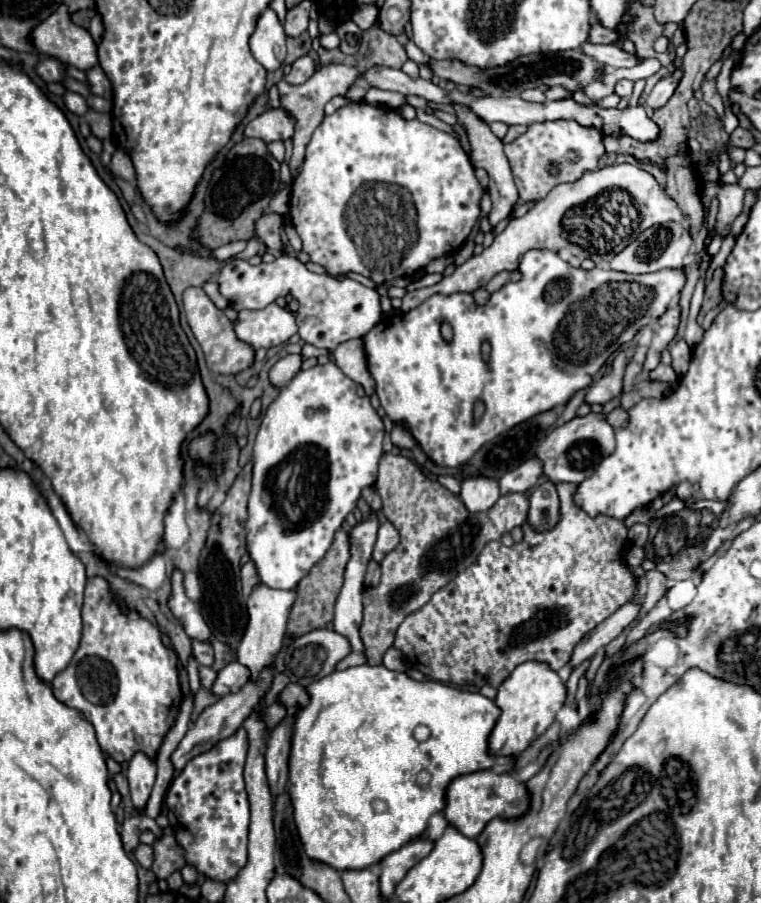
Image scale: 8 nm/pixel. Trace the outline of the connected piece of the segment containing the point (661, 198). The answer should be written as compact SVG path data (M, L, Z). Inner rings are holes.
M620 163L608 165L596 171L586 171L574 183L556 185L544 199L538 199L536 205L522 217L514 217L506 229L494 237L494 243L484 249L480 255L470 257L464 265L456 267L450 277L444 277L440 283L424 289L416 289L404 295L402 311L410 311L424 303L428 297L442 293L474 293L476 289L484 287L496 273L500 271L514 271L522 259L522 255L530 249L550 249L560 251L568 249L576 257L590 257L598 253L598 261L610 261L618 255L630 241L634 241L642 231L652 225L664 221L684 221L684 213L680 211L678 203L666 195L654 175L644 171L634 163ZM624 205L624 217L622 217ZM608 215L608 223L606 223Z

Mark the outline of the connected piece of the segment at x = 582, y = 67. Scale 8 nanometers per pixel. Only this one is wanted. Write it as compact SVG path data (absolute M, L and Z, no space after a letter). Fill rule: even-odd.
M568 49L568 51L560 51L560 53L548 53L548 55L518 57L510 65L504 65L498 69L488 69L488 71L470 69L470 67L462 65L460 61L432 61L430 67L432 67L434 75L440 79L454 81L454 83L460 83L464 87L478 87L492 97L516 97L524 89L532 89L538 85L548 85L548 87L562 85L570 91L578 91L596 79L594 69L598 69L596 61L578 49Z

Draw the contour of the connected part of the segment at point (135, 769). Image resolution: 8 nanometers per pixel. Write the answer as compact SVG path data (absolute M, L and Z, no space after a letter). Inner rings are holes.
M136 753L130 759L130 767L127 768L126 777L130 783L130 797L136 807L136 811L144 809L156 779L156 761L148 759L144 753Z

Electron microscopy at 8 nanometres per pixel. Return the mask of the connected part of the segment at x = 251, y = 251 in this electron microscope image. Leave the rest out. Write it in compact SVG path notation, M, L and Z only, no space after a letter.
M252 237L252 239L248 241L248 247L246 247L240 255L236 255L236 257L240 257L240 259L250 259L250 257L258 255L260 249L262 249L262 241L260 241L258 237Z

